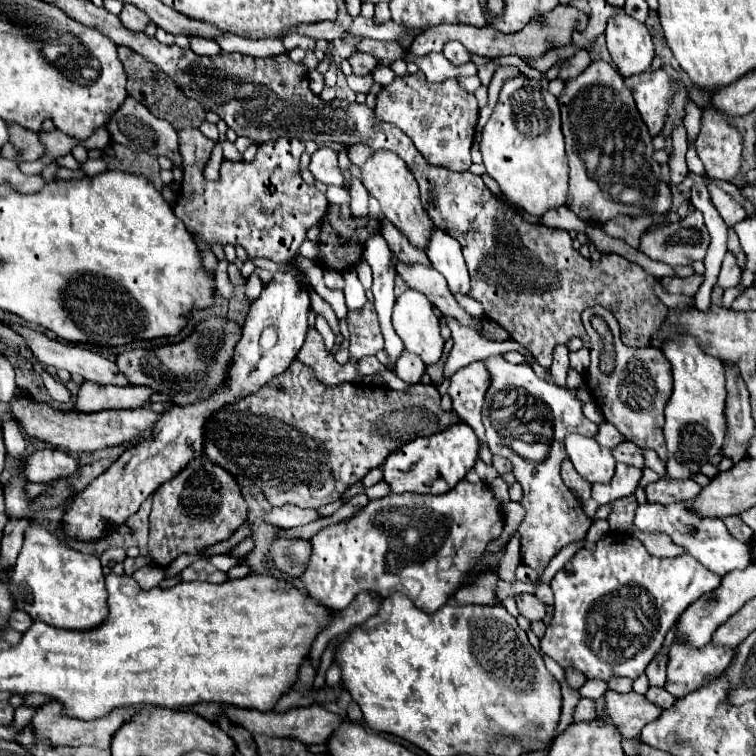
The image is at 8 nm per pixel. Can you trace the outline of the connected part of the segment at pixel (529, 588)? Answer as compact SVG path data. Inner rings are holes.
M498 579L498 583L496 583L498 587L496 587L496 599L498 599L498 603L502 603L506 597L512 597L512 595L520 595L520 593L534 593L534 583L520 583L520 581L516 581L516 583L506 583L506 581L502 581L502 579Z

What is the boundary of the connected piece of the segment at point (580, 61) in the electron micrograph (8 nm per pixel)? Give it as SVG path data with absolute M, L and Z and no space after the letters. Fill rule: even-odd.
M580 49L576 51L570 59L566 59L560 67L560 73L558 73L558 79L566 81L570 77L576 77L578 73L582 73L586 69L586 65L590 65L590 55L586 49Z

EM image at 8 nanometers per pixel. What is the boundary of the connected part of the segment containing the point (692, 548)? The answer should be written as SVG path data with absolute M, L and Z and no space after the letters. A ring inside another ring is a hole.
M646 503L636 509L634 525L640 531L662 531L672 537L672 541L680 547L684 547L692 557L696 557L706 569L712 573L724 577L726 573L734 569L746 569L752 563L750 547L732 537L722 523L722 519L702 519L696 517L686 503L672 503L672 505L658 505L658 503Z

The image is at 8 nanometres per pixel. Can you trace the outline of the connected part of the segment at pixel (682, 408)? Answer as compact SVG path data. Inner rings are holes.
M676 337L662 345L662 353L672 365L674 393L666 405L664 439L668 449L666 475L676 481L690 479L704 463L714 457L724 443L724 367L722 361L702 353L694 337Z

